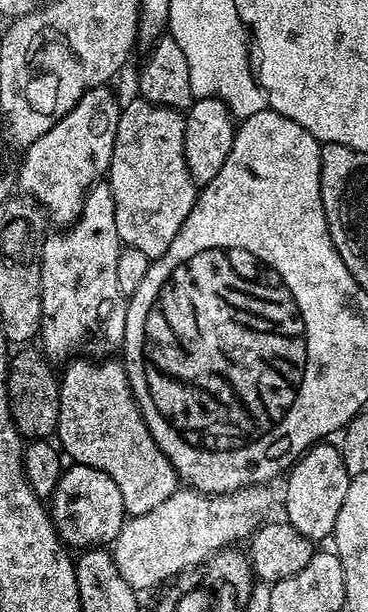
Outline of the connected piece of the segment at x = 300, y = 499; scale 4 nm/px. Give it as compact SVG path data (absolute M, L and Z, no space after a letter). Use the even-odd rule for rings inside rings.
M319 443L311 445L293 465L290 466L285 474L286 480L286 513L285 520L290 522L300 535L304 535L309 541L321 543L322 540L333 538L334 528L336 527L336 515L340 515L340 507L344 507L344 499L348 495L350 486L350 473L344 467L341 448L337 444Z

